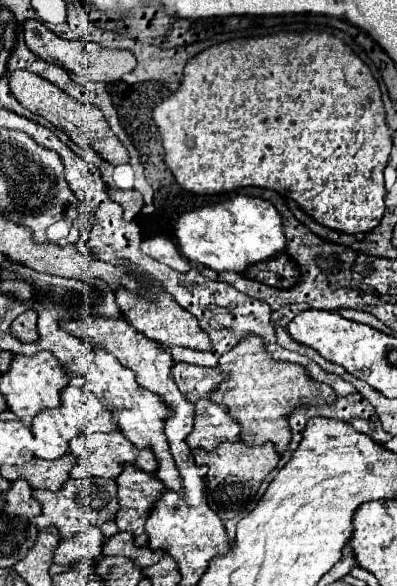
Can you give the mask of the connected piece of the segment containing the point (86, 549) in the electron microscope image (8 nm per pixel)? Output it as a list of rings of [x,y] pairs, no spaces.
[[[99,528],[79,532],[71,540],[61,540],[57,544],[57,548],[53,552],[53,562],[55,564],[71,564],[77,560],[99,558],[103,542],[105,542],[105,536],[101,534]]]

